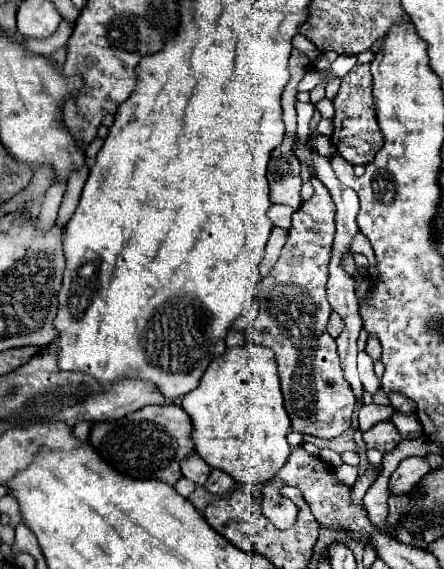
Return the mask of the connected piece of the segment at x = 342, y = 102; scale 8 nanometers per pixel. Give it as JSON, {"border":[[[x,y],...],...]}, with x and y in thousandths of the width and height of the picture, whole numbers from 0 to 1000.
{"border":[[[800,114],[773,135],[773,149],[750,181],[755,181],[750,237],[745,237],[750,258],[759,258],[764,272],[782,279],[791,290],[831,290],[845,279],[845,269],[863,255],[863,237],[849,223],[849,206],[840,188],[840,132],[831,114]]]}

